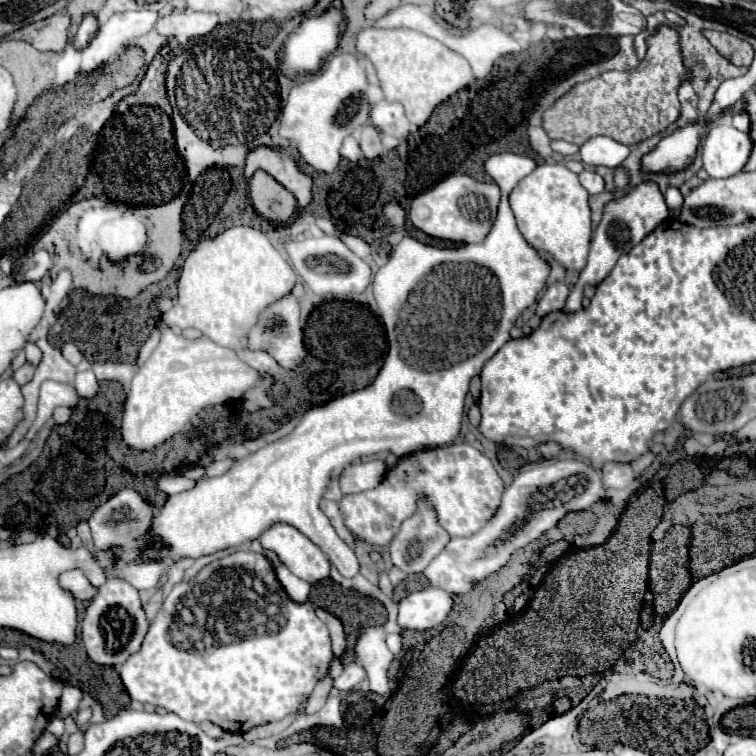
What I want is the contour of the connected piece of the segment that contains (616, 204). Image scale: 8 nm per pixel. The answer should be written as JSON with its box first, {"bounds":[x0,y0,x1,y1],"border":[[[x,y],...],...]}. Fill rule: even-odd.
{"bounds":[565,183,669,313],"border":[[[641,183],[639,187],[631,189],[631,193],[627,197],[617,199],[617,201],[609,201],[605,205],[603,219],[601,219],[601,223],[599,223],[599,227],[593,235],[587,267],[581,271],[581,277],[579,277],[577,285],[569,293],[567,303],[565,303],[565,311],[569,311],[569,313],[579,311],[581,309],[581,299],[583,299],[583,287],[601,283],[609,275],[609,271],[613,269],[617,259],[621,255],[629,253],[629,249],[633,249],[633,245],[637,245],[643,237],[647,237],[667,217],[669,217],[669,211],[667,211],[665,199],[663,199],[663,195],[661,195],[661,191],[655,183]]]}

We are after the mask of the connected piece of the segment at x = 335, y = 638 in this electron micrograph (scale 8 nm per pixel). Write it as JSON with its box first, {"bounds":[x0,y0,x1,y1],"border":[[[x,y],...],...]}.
{"bounds":[315,607,345,657],"border":[[[317,607],[315,611],[317,611],[317,617],[329,627],[335,657],[341,657],[341,655],[345,653],[345,631],[343,631],[343,623],[341,623],[335,615],[329,615],[327,611],[323,611],[323,609],[319,609],[319,607]]]}

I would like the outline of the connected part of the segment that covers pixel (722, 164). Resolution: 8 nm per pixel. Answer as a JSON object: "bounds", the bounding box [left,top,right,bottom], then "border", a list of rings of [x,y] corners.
{"bounds":[703,123,751,179],"border":[[[715,123],[703,141],[703,169],[713,179],[737,175],[747,165],[751,149],[749,133],[741,133],[729,123]]]}

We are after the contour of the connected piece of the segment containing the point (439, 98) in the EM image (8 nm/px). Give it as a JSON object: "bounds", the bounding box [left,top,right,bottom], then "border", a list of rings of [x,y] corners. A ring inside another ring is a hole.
{"bounds":[357,29,475,125],"border":[[[363,29],[357,35],[357,51],[367,55],[371,59],[371,63],[377,69],[377,77],[381,81],[381,89],[385,93],[387,101],[397,101],[405,107],[407,119],[415,125],[425,125],[427,119],[431,117],[433,109],[443,103],[445,99],[449,99],[453,93],[457,93],[459,89],[471,85],[475,81],[475,75],[469,67],[469,63],[455,51],[451,51],[449,47],[445,47],[443,43],[421,35],[417,31],[411,29]]]}

